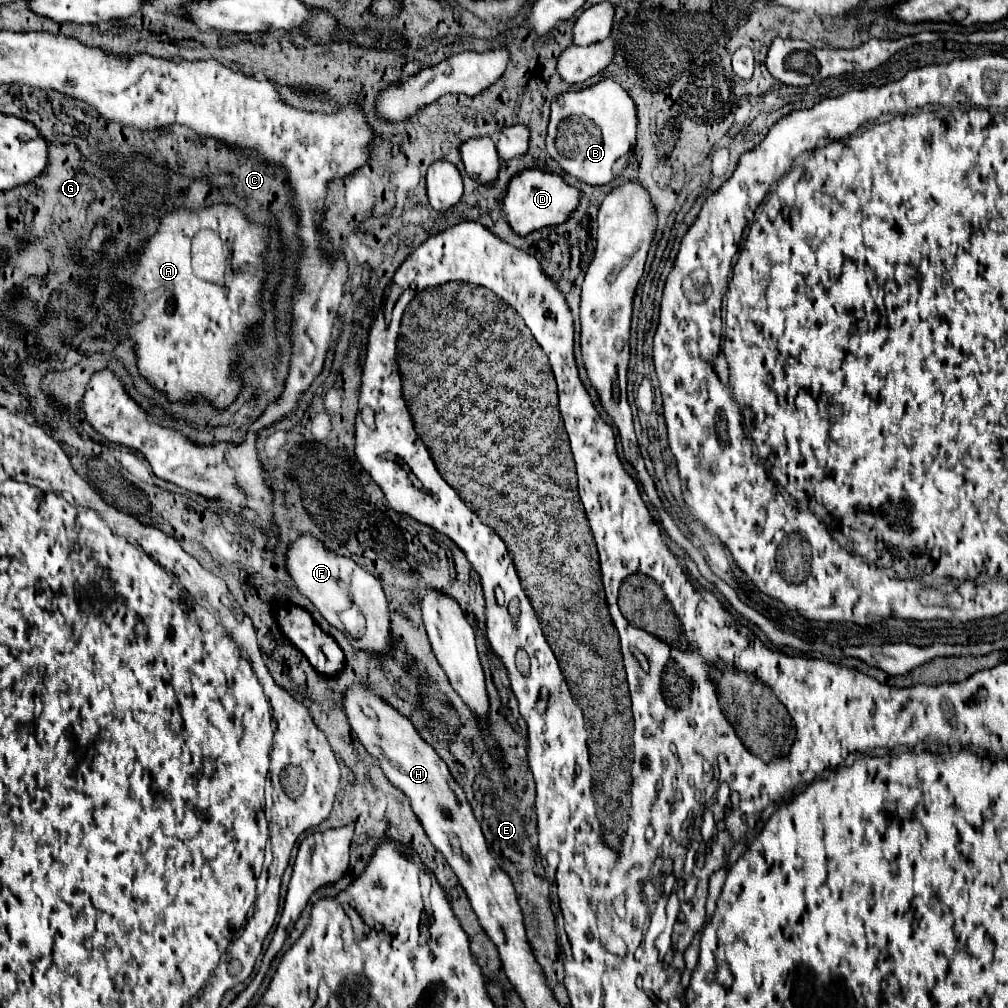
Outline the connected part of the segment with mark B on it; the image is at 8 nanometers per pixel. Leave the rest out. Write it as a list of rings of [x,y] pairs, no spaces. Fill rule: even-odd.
[[[604,78],[584,90],[564,92],[554,98],[546,148],[548,154],[578,182],[602,186],[620,176],[616,174],[616,164],[622,160],[624,166],[626,158],[634,152],[636,130],[638,130],[638,114],[632,96],[618,82]],[[568,122],[582,122],[576,142],[572,142],[572,154],[566,154],[558,148],[558,138],[566,138],[566,134],[572,134]]]

